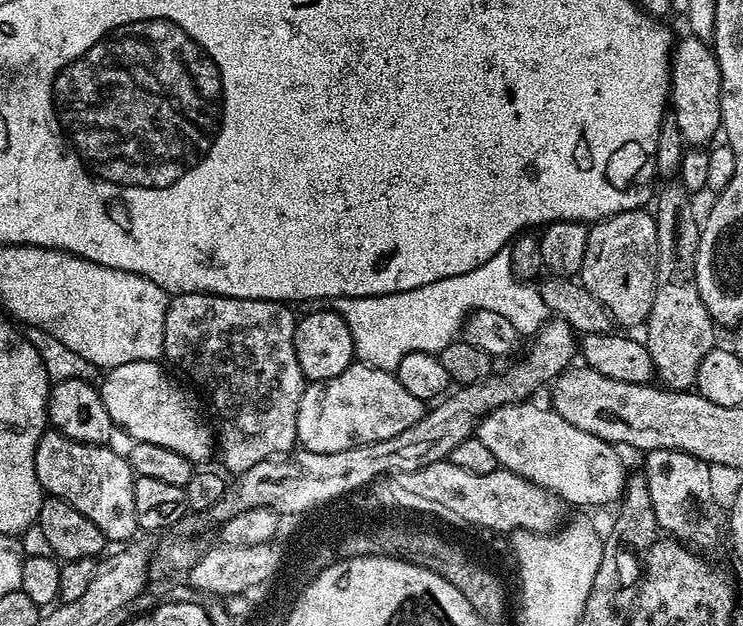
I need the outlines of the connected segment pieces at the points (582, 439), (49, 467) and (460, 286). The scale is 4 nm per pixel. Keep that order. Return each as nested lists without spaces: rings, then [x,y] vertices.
[[[525,402],[523,404],[504,404],[484,414],[476,427],[476,435],[493,451],[497,463],[519,476],[527,478],[532,484],[545,488],[553,496],[568,504],[612,504],[615,505],[624,495],[624,483],[628,472],[613,445],[596,435],[587,434],[562,418],[551,408],[540,407]]]
[[[48,430],[36,447],[34,466],[45,493],[70,502],[74,510],[86,514],[86,518],[102,530],[105,541],[128,542],[135,537],[132,535],[137,535],[138,514],[134,514],[134,482],[137,475],[127,459],[121,453],[119,456],[112,446],[80,444],[61,432]]]
[[[510,254],[504,256],[504,264],[496,264],[490,258],[478,266],[480,272],[470,270],[454,278],[442,278],[414,290],[395,292],[385,296],[341,296],[331,301],[331,311],[337,312],[350,326],[354,338],[355,359],[366,366],[395,373],[398,362],[411,352],[439,353],[461,335],[469,316],[479,308],[494,310],[502,318],[512,316],[510,322],[520,331],[521,337],[532,338],[548,323],[550,313],[535,283],[519,280],[512,273]]]

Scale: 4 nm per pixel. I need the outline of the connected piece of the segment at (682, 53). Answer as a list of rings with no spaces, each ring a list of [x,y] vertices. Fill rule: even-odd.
[[[688,34],[681,44],[679,41],[675,45],[670,58],[670,108],[688,146],[711,145],[721,131],[720,67],[713,45],[705,40],[699,35]]]

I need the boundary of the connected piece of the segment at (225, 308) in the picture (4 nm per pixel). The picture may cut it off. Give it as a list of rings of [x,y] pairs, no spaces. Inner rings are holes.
[[[182,292],[169,299],[164,356],[169,365],[177,364],[198,387],[208,391],[220,419],[214,444],[225,473],[239,474],[260,462],[287,457],[297,447],[298,406],[306,381],[294,354],[298,316],[288,308],[278,300],[230,298],[209,292]]]

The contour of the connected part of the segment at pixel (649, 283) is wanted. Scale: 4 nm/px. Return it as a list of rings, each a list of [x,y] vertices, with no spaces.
[[[651,211],[619,212],[606,220],[595,221],[588,229],[586,258],[578,280],[586,290],[598,298],[611,313],[611,319],[620,324],[643,325],[652,313],[658,277],[658,230],[656,218]]]

